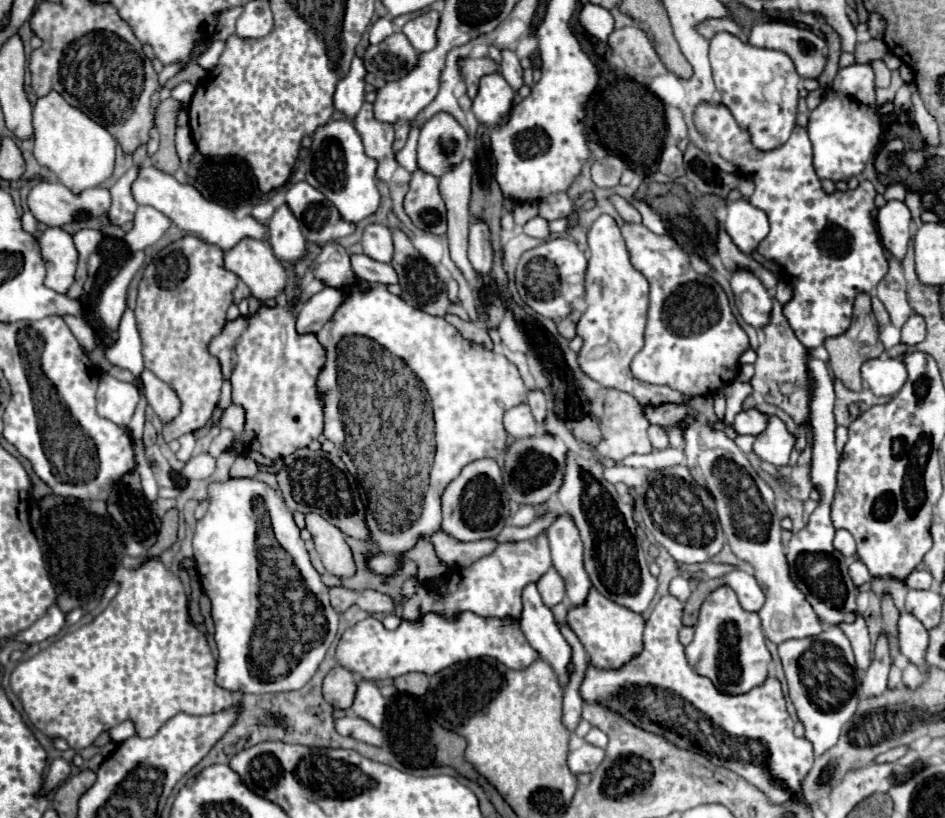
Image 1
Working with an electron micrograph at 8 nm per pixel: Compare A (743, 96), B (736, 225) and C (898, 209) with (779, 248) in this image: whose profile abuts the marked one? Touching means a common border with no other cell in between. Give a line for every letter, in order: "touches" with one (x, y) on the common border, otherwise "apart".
A: touches (748, 129)
B: touches (767, 219)
C: touches (878, 232)

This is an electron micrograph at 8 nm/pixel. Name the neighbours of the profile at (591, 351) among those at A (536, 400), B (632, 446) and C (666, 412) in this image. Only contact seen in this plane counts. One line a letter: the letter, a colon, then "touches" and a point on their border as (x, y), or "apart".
A: apart
B: touches (627, 393)
C: touches (662, 404)

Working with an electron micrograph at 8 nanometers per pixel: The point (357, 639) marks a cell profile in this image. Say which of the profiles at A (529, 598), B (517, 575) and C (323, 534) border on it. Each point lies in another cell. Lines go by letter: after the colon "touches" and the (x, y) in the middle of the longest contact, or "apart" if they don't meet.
A: touches (527, 640)
B: touches (458, 615)
C: apart

